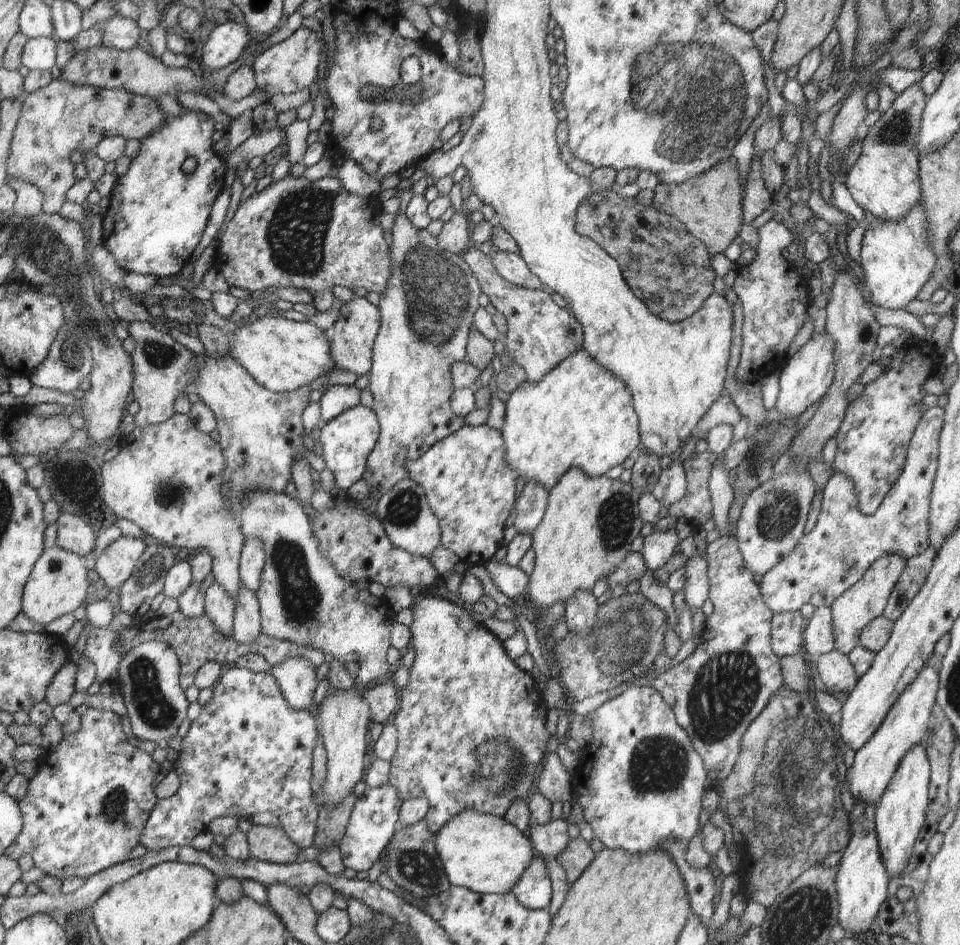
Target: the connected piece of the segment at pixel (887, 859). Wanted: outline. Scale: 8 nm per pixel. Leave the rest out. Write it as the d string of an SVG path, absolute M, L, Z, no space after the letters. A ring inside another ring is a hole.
M918 742L912 746L906 756L900 760L896 772L884 794L875 804L875 826L878 834L878 852L884 862L884 868L890 878L898 876L906 868L912 857L915 841L918 839L922 826L924 826L926 810L929 800L929 779L931 769L926 748Z

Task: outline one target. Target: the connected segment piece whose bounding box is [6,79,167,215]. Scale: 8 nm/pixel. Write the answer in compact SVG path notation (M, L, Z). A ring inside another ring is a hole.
M61 79L52 80L48 86L27 94L22 104L10 142L7 176L36 186L43 194L43 212L59 214L67 202L67 192L76 182L75 164L70 164L70 153L74 149L83 155L96 149L103 139L114 136L141 142L160 130L166 117L153 97L123 89L94 88Z

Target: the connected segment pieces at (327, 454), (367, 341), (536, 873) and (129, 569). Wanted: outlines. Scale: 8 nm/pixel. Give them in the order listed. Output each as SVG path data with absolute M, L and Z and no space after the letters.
M358 404L355 408L342 412L342 415L330 420L320 429L320 456L326 463L326 468L334 475L337 487L347 492L353 484L362 479L368 456L378 442L380 426L376 414L366 406Z
M360 297L342 305L338 320L331 329L330 356L340 370L346 370L361 377L369 374L372 368L372 348L380 329L380 316L377 306Z
M536 854L528 870L520 876L520 880L510 893L525 908L544 910L552 900L552 886L546 870L544 858Z
M120 536L96 557L95 572L110 591L120 590L130 579L136 564L147 548L141 538Z

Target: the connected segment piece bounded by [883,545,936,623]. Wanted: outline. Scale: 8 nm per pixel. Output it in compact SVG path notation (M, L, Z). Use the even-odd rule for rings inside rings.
M929 545L923 554L906 559L904 572L900 574L883 612L887 620L894 623L910 605L914 596L918 594L918 590L924 585L935 556L934 547Z

